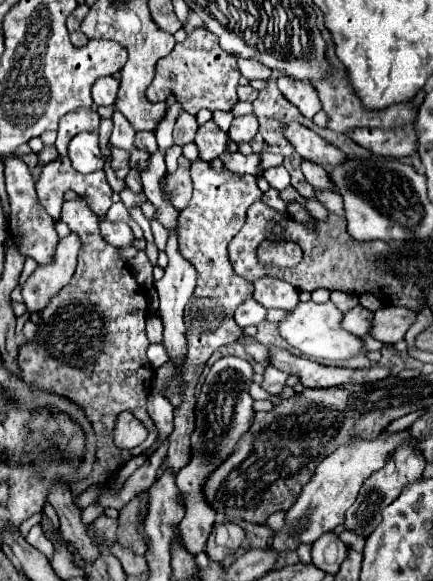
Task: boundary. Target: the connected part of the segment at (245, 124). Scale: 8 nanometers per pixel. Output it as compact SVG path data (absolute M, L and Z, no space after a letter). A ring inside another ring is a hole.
M244 115L244 117L236 117L228 129L228 139L234 141L236 145L240 143L250 143L252 137L258 131L258 121L256 115Z

